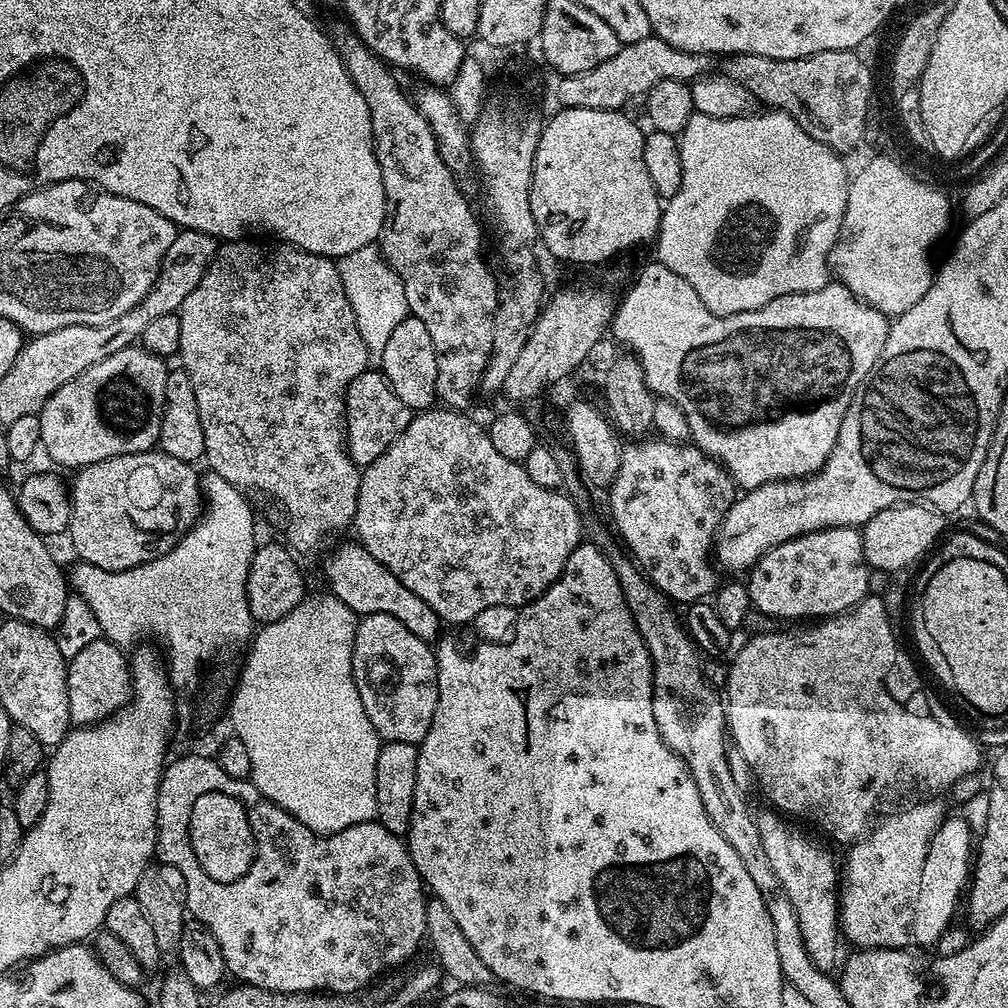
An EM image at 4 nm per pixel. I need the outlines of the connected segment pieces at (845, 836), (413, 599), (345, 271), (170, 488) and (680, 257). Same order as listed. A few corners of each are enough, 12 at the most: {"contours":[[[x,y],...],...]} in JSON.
{"contours":[[[883,599],[731,657],[728,731],[777,813],[848,846],[887,788],[982,748]],[[358,542],[324,564],[357,617],[390,614],[435,645],[440,616]],[[376,244],[336,260],[369,365],[408,315]],[[159,450],[79,469],[71,551],[107,572],[165,556],[201,473]],[[696,112],[655,259],[716,316],[828,285],[850,183],[790,114]]]}

